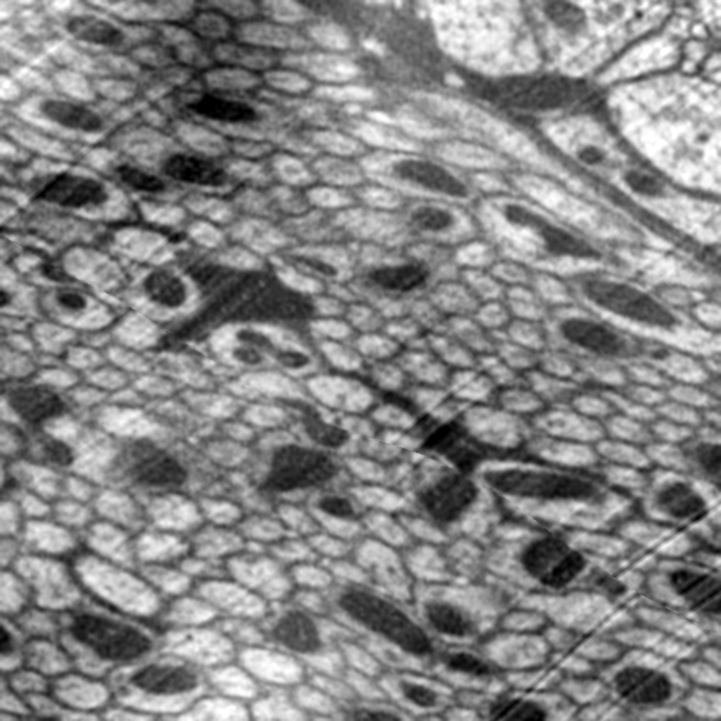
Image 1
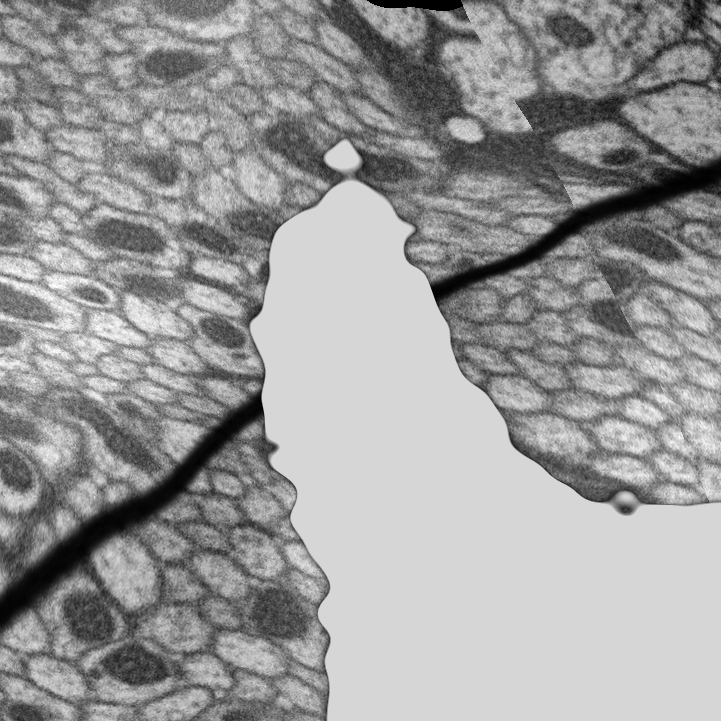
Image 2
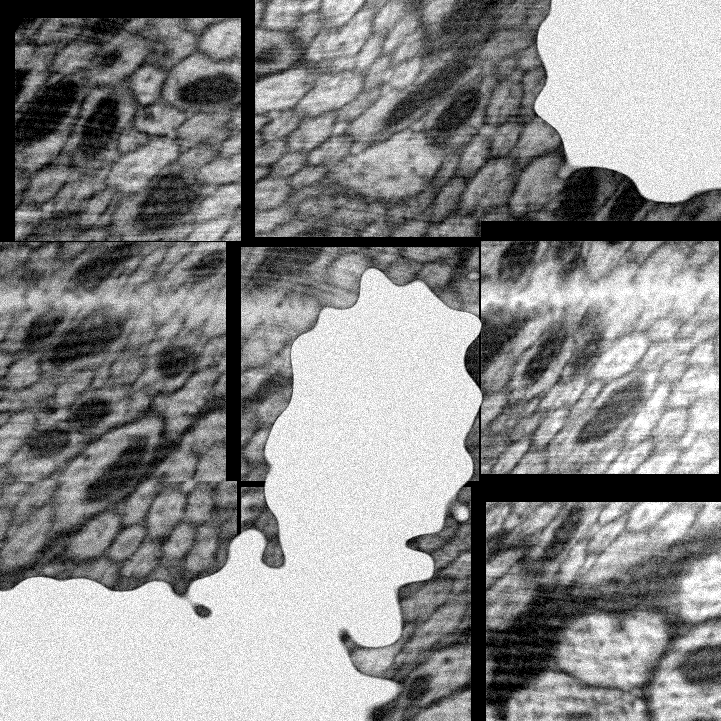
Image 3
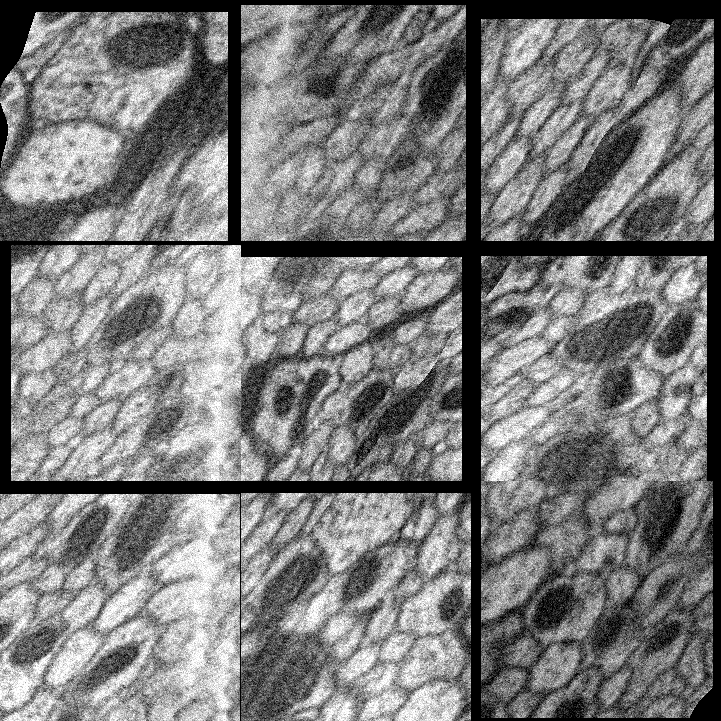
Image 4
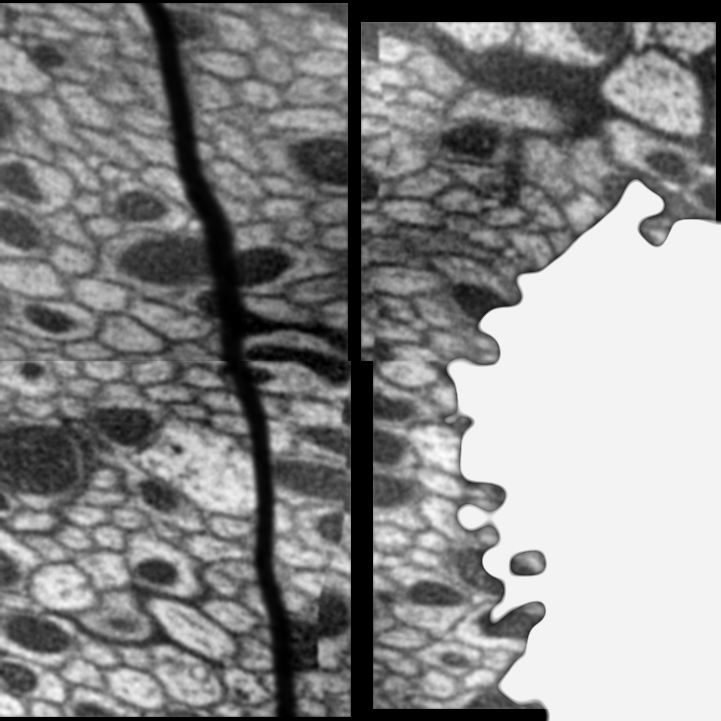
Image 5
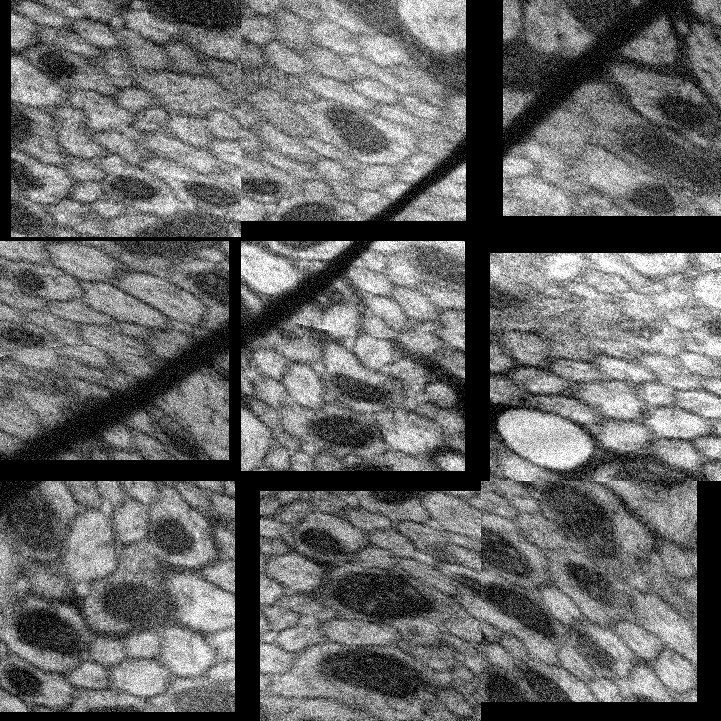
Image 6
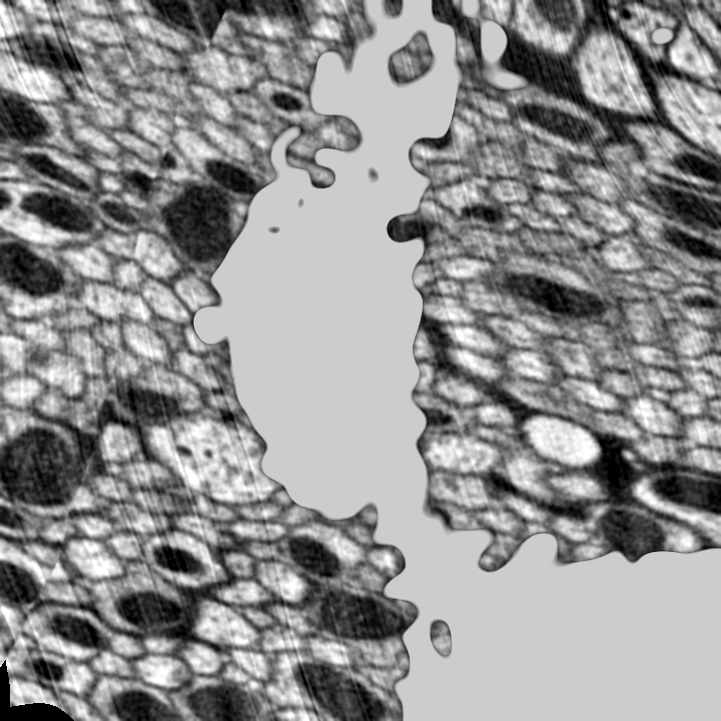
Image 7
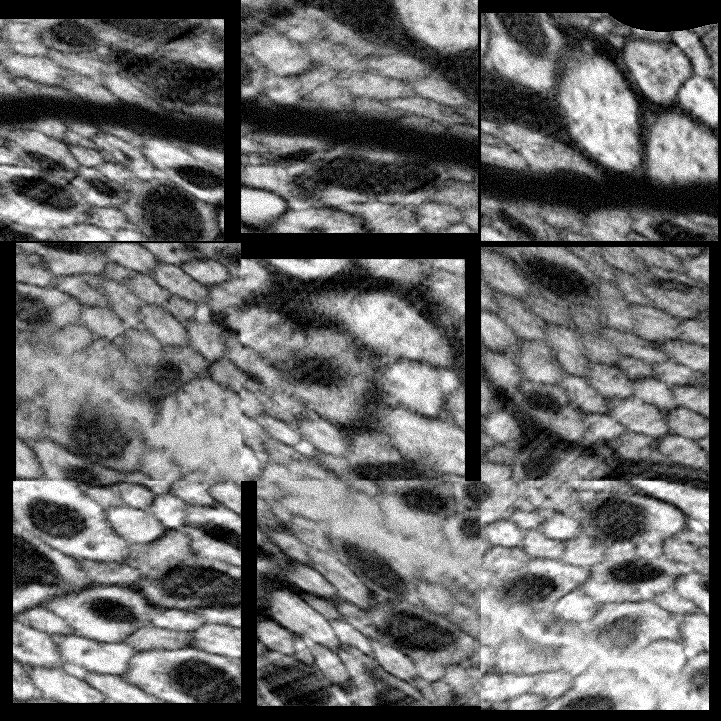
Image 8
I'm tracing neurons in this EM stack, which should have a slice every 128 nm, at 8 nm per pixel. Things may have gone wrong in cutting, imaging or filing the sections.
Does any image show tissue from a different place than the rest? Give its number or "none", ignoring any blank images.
none

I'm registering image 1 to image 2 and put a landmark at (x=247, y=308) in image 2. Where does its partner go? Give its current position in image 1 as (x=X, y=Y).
(x=194, y=253)

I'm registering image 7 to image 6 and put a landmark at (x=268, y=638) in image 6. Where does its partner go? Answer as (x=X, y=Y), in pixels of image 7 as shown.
(x=243, y=639)

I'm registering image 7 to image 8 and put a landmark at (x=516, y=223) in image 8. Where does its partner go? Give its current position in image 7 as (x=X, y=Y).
(x=529, y=257)

